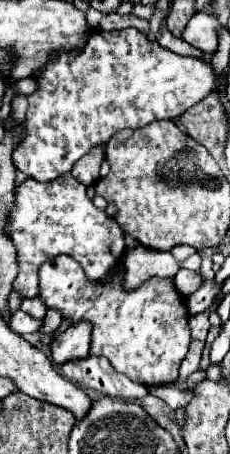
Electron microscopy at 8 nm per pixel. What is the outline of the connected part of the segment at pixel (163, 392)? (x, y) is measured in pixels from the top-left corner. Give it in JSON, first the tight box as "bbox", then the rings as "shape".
{"bbox":[149,385,191,409],"shape":[[[161,385],[161,387],[153,387],[153,389],[149,389],[155,397],[159,397],[159,399],[163,399],[171,409],[177,409],[177,407],[183,407],[183,405],[187,405],[189,401],[191,401],[191,393],[183,393],[183,391],[179,391],[175,385]]]}

